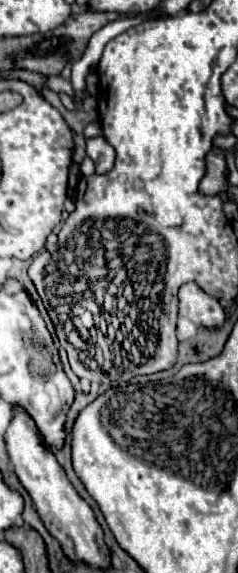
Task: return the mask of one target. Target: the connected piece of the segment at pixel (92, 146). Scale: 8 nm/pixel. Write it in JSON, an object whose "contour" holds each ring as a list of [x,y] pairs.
{"contour":[[[103,136],[87,140],[87,156],[95,162],[95,172],[97,174],[105,174],[113,168],[115,150]]]}

